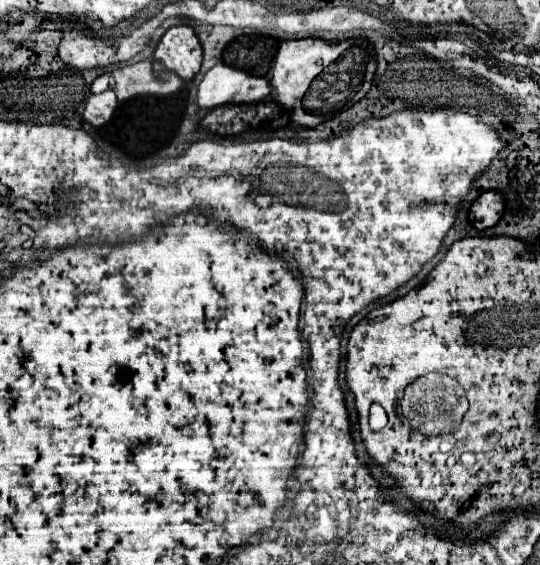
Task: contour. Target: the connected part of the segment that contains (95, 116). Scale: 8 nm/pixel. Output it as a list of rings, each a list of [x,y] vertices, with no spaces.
[[[105,90],[101,94],[91,94],[85,102],[85,110],[83,110],[83,118],[95,126],[95,128],[101,128],[105,126],[113,112],[117,108],[117,96],[113,90]]]

